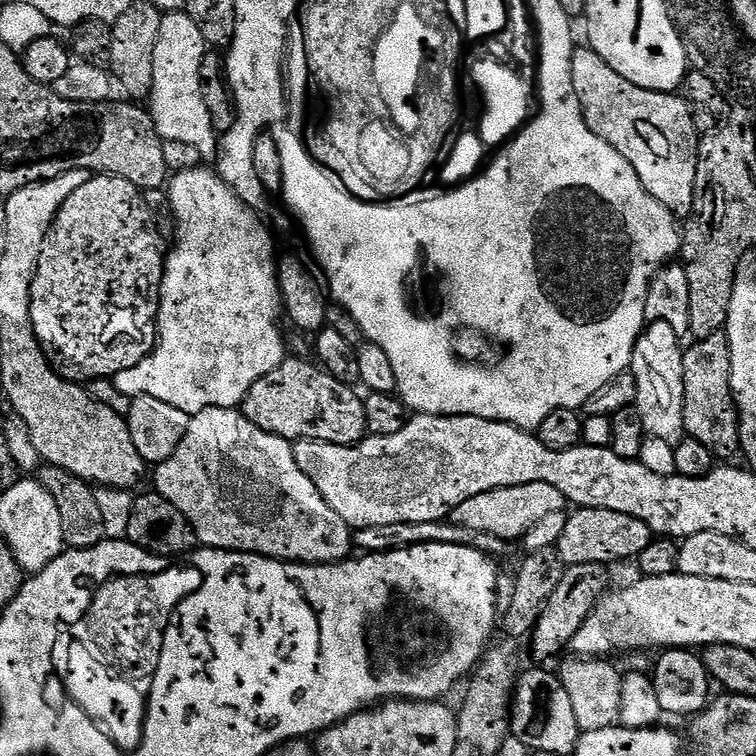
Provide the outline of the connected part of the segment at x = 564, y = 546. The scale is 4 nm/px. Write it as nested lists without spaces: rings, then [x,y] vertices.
[[[577,507],[568,517],[566,530],[562,530],[562,538],[556,543],[556,553],[569,564],[602,564],[612,566],[615,560],[635,561],[650,546],[654,533],[646,522],[634,518],[630,514],[618,514],[618,510],[605,508]]]

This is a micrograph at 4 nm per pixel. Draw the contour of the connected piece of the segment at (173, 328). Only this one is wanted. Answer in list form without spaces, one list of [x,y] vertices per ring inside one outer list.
[[[201,166],[188,169],[185,172],[175,173],[171,177],[166,191],[172,203],[174,218],[176,219],[176,235],[174,237],[176,245],[173,248],[171,245],[170,251],[166,256],[166,271],[162,278],[162,286],[160,287],[160,309],[156,315],[156,330],[158,333],[156,346],[150,355],[142,358],[142,362],[138,362],[138,366],[130,366],[130,370],[122,370],[117,374],[114,377],[114,382],[118,386],[118,390],[122,390],[122,394],[133,398],[145,396],[146,398],[158,399],[159,402],[169,403],[170,406],[184,411],[188,417],[197,416],[197,414],[207,408],[239,409],[244,403],[246,394],[250,394],[250,386],[254,386],[254,382],[258,382],[258,378],[270,374],[270,370],[278,370],[278,366],[286,358],[286,352],[284,352],[284,332],[280,329],[279,324],[280,316],[282,320],[284,299],[280,293],[280,274],[278,271],[276,244],[272,241],[272,236],[268,233],[267,226],[256,217],[257,213],[249,208],[247,204],[242,203],[238,198],[238,194],[234,194],[234,190],[211,167]]]

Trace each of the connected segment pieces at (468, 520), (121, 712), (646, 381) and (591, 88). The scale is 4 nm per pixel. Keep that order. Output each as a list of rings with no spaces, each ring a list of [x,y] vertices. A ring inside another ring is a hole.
[[[526,482],[522,486],[506,486],[498,490],[490,490],[486,494],[478,494],[474,498],[466,498],[460,506],[452,512],[451,523],[470,526],[470,530],[482,530],[496,536],[497,541],[523,541],[524,535],[542,518],[549,514],[558,514],[569,507],[569,502],[558,490],[558,486],[550,486],[550,482]]]
[[[77,642],[67,649],[66,663],[70,676],[70,686],[66,692],[67,695],[72,695],[71,703],[95,720],[125,754],[135,753],[144,735],[146,696],[137,691],[139,689],[135,683],[124,680],[107,665],[97,661],[86,646],[80,646]]]
[[[651,322],[640,333],[638,342],[634,346],[632,355],[631,373],[634,382],[638,386],[635,407],[638,414],[642,414],[642,426],[649,436],[662,438],[662,442],[670,442],[677,445],[686,436],[684,431],[684,354],[685,345],[680,345],[681,333],[674,326],[662,322]]]
[[[577,47],[572,53],[570,78],[586,126],[598,138],[610,142],[634,166],[634,174],[638,174],[642,186],[666,210],[674,214],[691,212],[701,133],[696,131],[688,105],[671,92],[655,92],[626,82],[622,74],[606,66],[592,47],[583,47]]]

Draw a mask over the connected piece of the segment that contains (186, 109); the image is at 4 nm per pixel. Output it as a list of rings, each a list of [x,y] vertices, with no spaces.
[[[187,11],[166,12],[162,15],[162,30],[158,30],[158,46],[154,46],[154,82],[150,93],[152,121],[162,139],[187,142],[201,151],[204,162],[216,159],[218,133],[210,122],[210,110],[202,99],[202,58],[206,45],[202,30],[194,26]]]

